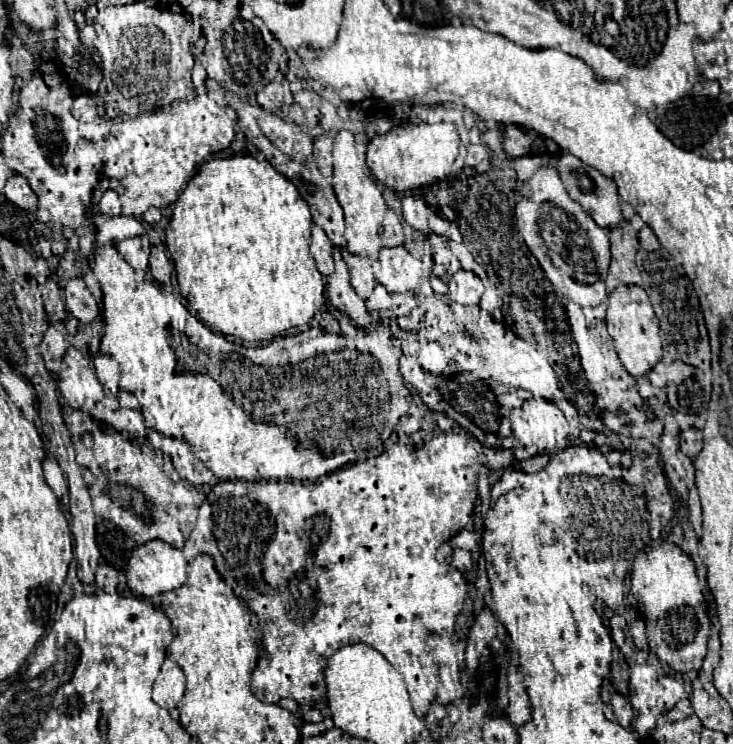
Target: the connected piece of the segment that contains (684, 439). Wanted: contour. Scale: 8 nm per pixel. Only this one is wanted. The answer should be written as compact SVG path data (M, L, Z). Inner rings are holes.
M686 429L680 435L680 449L690 459L696 457L696 453L702 449L702 443L704 443L704 439L702 439L702 433L698 429Z

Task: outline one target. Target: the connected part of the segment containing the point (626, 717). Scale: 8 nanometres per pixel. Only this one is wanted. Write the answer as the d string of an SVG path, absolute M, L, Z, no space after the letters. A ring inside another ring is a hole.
M614 693L612 699L610 699L610 705L612 705L612 709L614 709L614 717L616 717L616 721L618 721L622 727L628 727L630 721L632 721L632 715L634 715L630 701L628 701L626 697Z

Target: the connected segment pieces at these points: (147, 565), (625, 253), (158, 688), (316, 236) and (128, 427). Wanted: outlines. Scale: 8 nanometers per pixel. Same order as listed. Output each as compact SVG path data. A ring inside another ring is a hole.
M150 541L150 543L134 549L134 553L130 555L128 571L126 571L126 583L138 595L152 597L152 595L166 593L166 591L172 591L172 589L184 585L186 567L188 567L188 561L182 557L180 549L172 549L170 545L166 545L162 541Z
M624 221L620 227L612 229L608 233L610 251L612 251L612 263L606 277L606 289L614 291L622 285L640 285L640 271L634 263L636 251L638 251L638 231L632 227L632 223Z
M166 657L162 661L160 673L152 685L152 699L158 705L172 711L178 707L178 701L184 697L184 691L186 691L184 671L178 667L178 663L174 663L170 657Z
M312 227L312 237L310 237L310 255L316 265L316 269L328 277L334 271L334 261L332 261L332 243L324 235L320 227Z
M98 403L90 414L95 420L103 422L106 425L108 424L110 427L116 429L118 433L131 433L138 437L146 437L146 427L144 427L142 415L136 409L111 410L102 407Z

